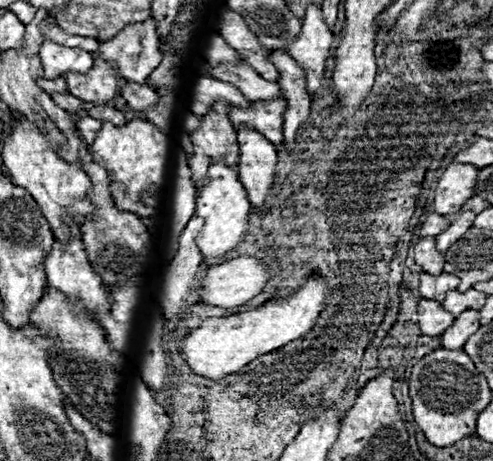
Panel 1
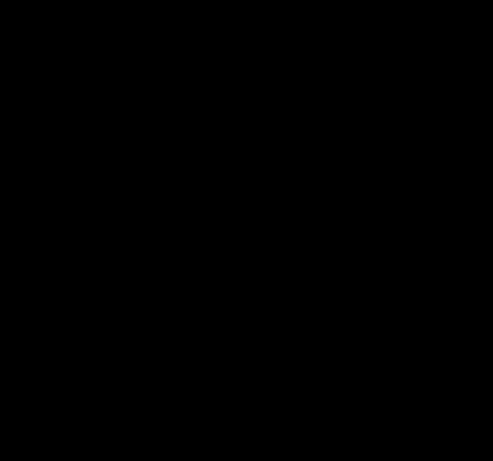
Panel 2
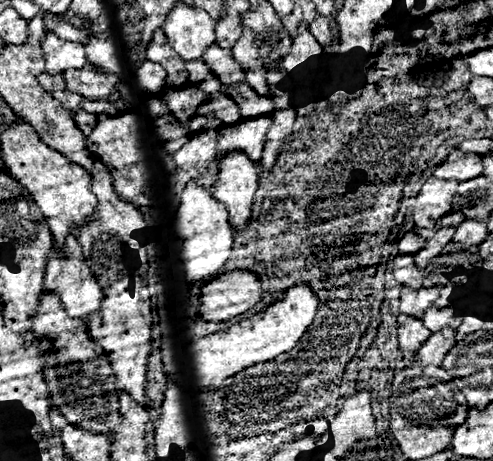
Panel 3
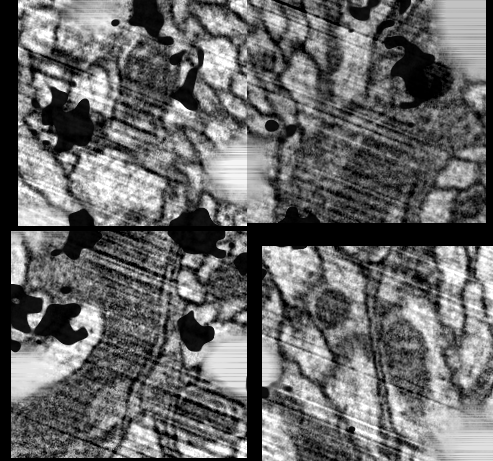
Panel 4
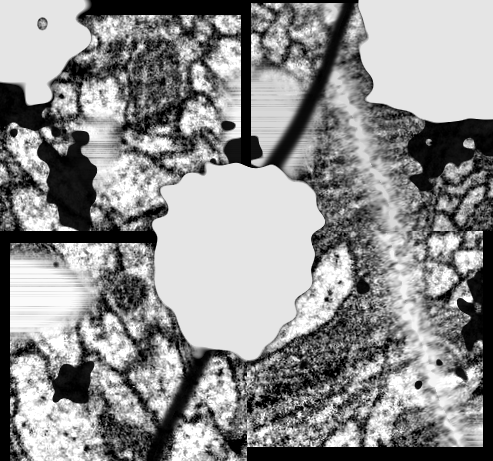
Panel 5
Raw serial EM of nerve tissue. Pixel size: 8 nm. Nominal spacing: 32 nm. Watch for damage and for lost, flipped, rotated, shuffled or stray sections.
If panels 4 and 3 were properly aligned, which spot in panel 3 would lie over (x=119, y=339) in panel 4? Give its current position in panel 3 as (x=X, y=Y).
(x=333, y=320)

